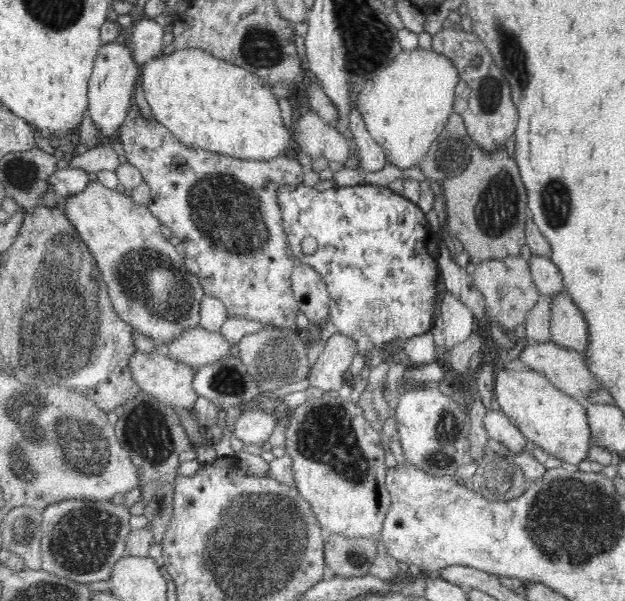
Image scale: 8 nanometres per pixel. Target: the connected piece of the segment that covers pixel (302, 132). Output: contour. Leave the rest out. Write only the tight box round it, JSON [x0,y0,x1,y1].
[291,111,351,162]

